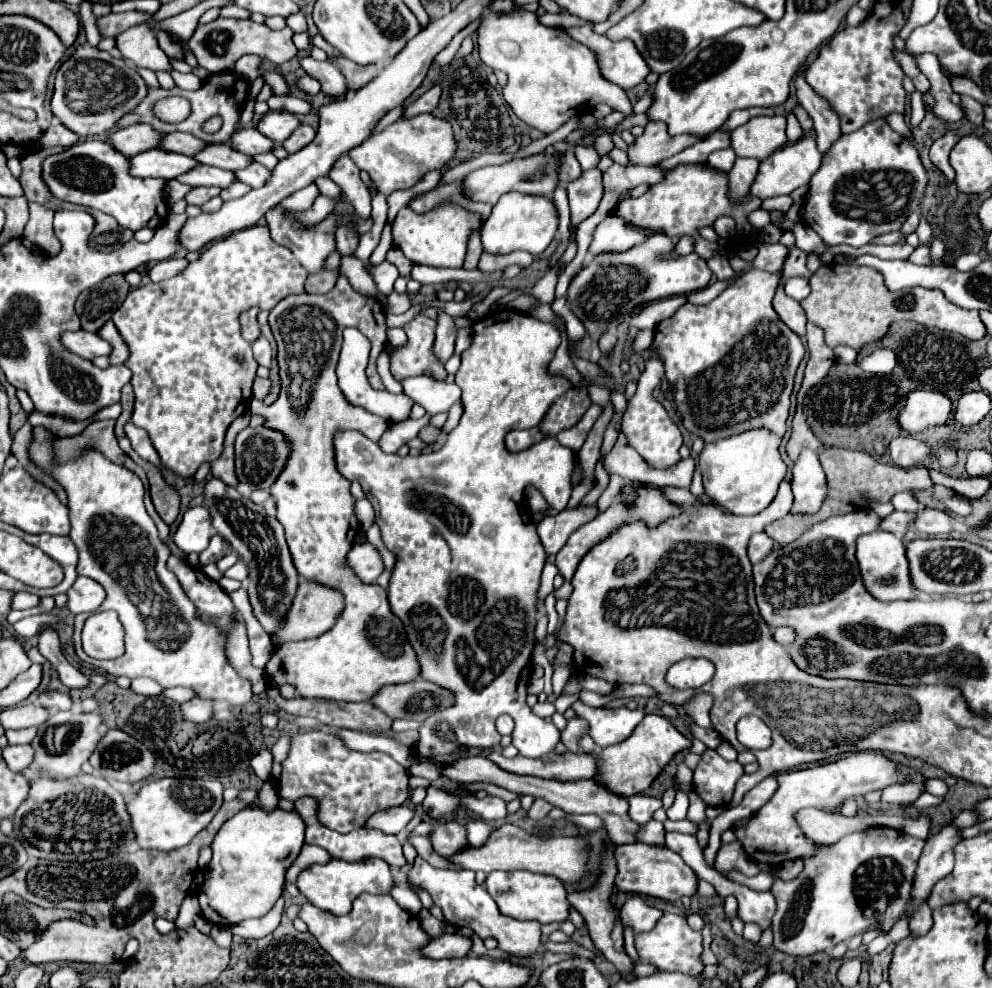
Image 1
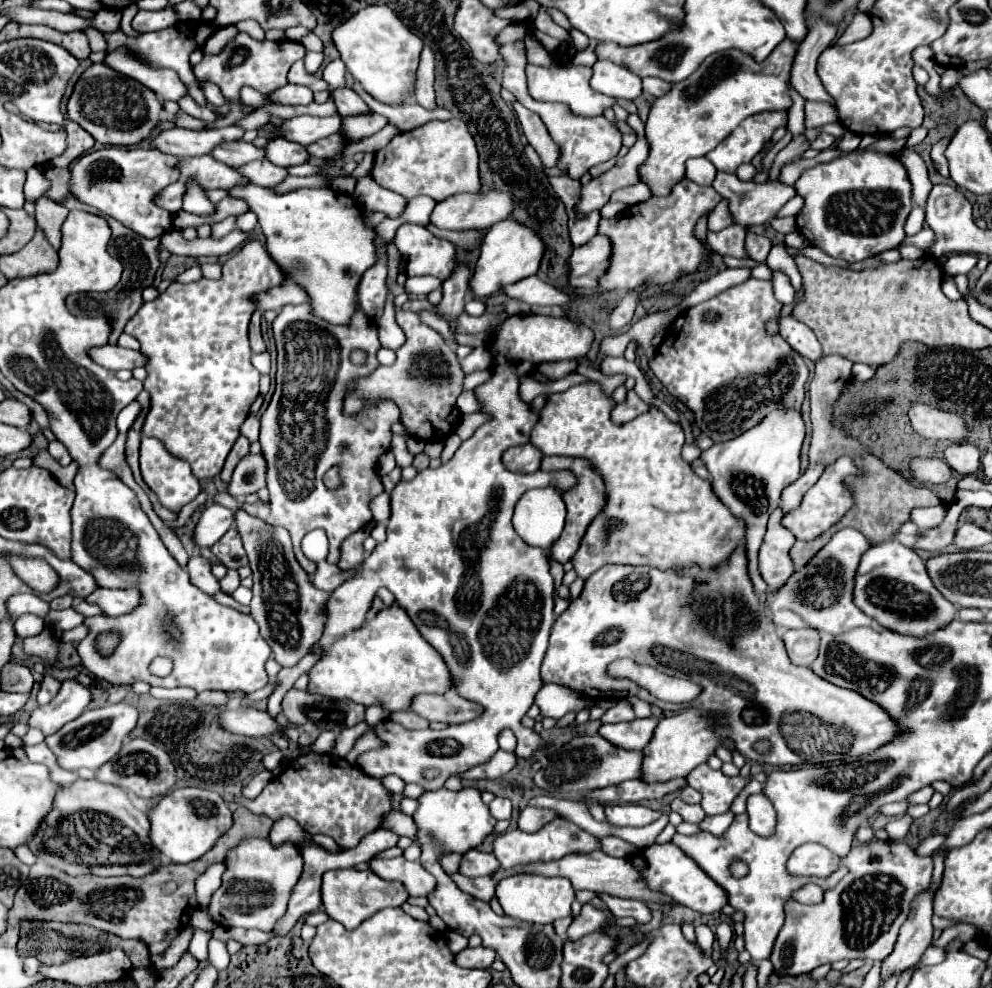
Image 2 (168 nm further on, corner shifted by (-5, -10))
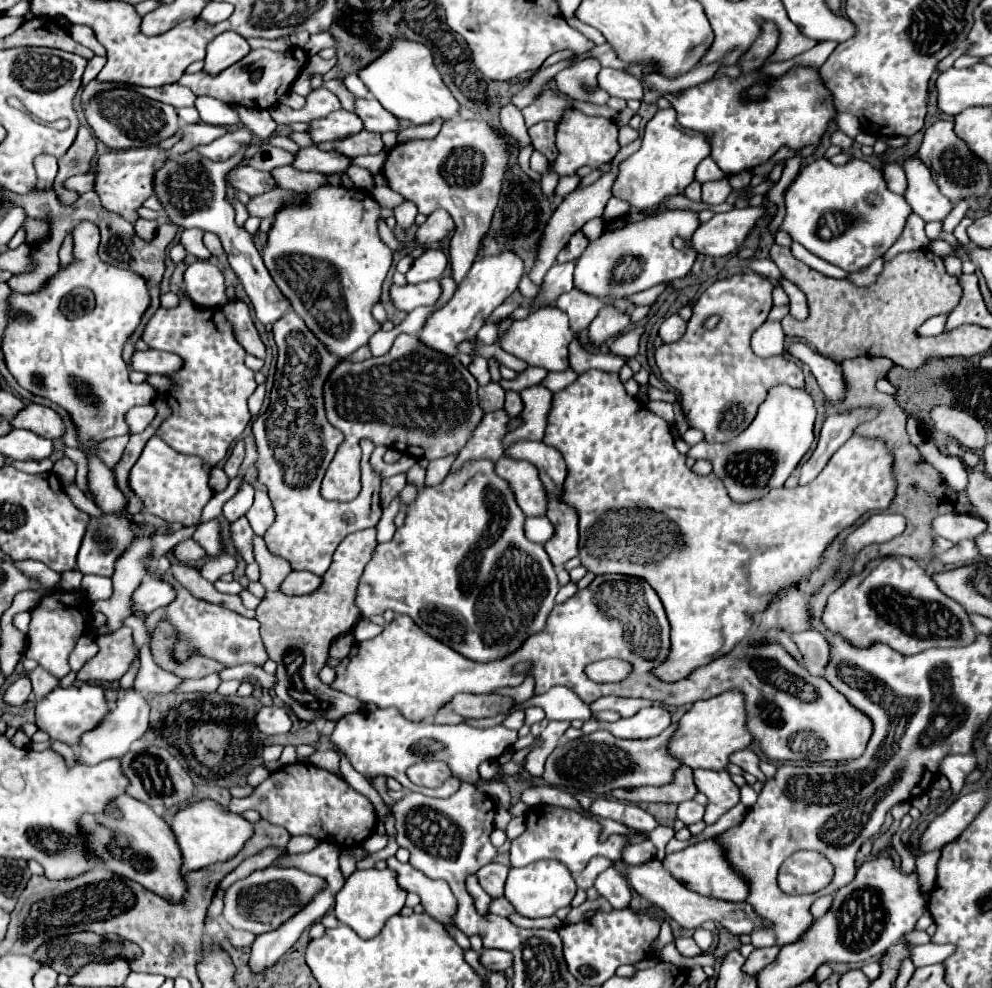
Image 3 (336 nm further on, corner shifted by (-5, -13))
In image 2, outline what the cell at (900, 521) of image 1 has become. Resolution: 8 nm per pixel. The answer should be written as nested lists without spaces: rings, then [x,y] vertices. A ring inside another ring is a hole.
[[[957,499],[949,505],[947,515],[943,519],[941,525],[937,525],[935,529],[923,531],[917,541],[915,541],[915,549],[925,549],[925,551],[939,551],[947,545],[951,545],[951,539],[955,536],[955,531],[958,527],[958,519],[961,511],[965,509],[965,501]]]

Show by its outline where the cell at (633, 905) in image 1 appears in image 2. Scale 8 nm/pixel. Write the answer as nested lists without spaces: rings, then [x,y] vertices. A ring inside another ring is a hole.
[[[599,895],[599,897],[615,917],[633,917],[641,925],[647,925],[651,921],[649,907],[637,899],[619,899],[609,895]]]

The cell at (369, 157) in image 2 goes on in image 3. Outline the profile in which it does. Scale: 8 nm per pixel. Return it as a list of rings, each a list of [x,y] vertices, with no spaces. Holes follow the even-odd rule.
[[[387,186],[374,187],[370,191],[370,194],[385,208],[393,209],[404,201],[404,198],[400,194],[392,191]]]

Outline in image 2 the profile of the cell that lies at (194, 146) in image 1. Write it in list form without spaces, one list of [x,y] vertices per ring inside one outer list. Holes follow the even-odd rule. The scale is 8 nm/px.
[[[245,141],[221,143],[221,147],[213,147],[213,151],[209,155],[225,165],[231,165],[231,167],[239,167],[239,165],[245,165],[249,161],[263,159],[263,151],[253,147],[251,143],[245,143]]]

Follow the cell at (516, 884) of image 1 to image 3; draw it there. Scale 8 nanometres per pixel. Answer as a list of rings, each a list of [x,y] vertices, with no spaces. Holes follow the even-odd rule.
[[[533,862],[523,868],[511,868],[509,878],[505,884],[505,898],[515,906],[515,910],[521,916],[527,918],[543,918],[543,916],[553,916],[559,908],[569,906],[573,896],[575,896],[575,880],[561,866],[561,862]]]

